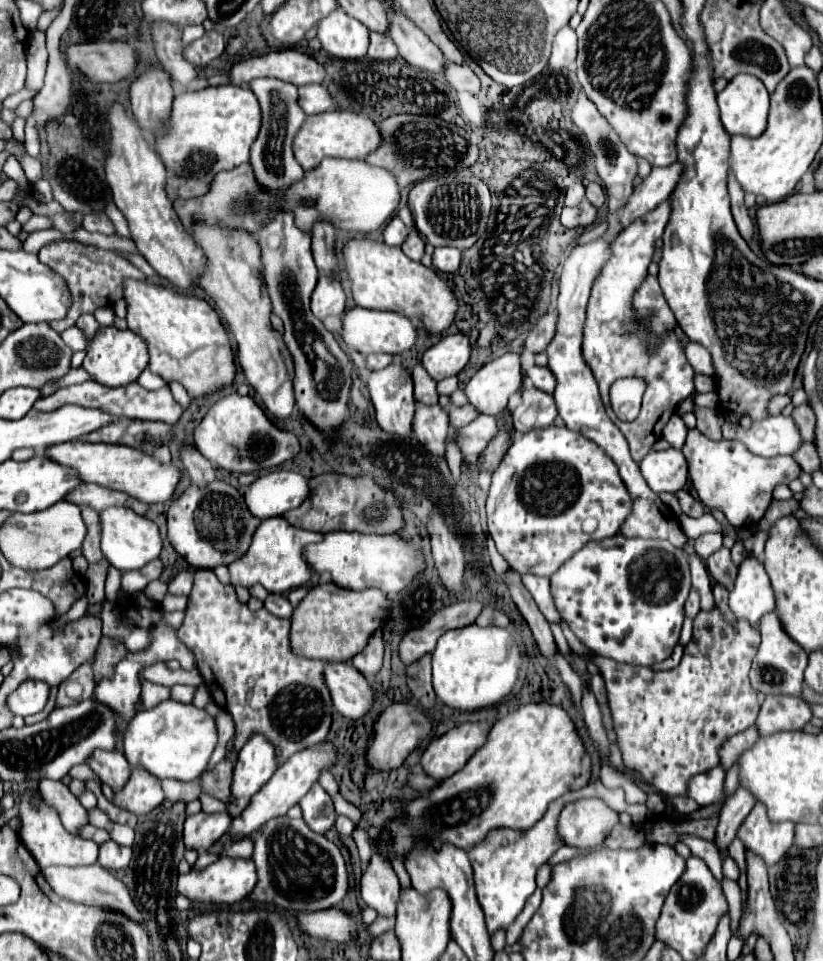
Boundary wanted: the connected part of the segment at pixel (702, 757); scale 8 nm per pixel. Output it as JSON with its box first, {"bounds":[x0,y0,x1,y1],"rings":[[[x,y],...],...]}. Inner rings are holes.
{"bounds":[587,608,759,798],"rings":[[[713,608],[711,612],[699,612],[693,622],[693,638],[685,646],[685,654],[679,666],[671,670],[651,670],[643,666],[619,664],[603,656],[589,656],[587,662],[597,664],[605,678],[609,706],[613,714],[613,726],[623,754],[623,764],[635,770],[647,784],[655,786],[669,798],[687,796],[687,782],[699,774],[715,768],[719,760],[719,746],[723,738],[749,728],[759,712],[755,690],[751,690],[749,668],[759,650],[759,628],[749,622],[725,622]]]}

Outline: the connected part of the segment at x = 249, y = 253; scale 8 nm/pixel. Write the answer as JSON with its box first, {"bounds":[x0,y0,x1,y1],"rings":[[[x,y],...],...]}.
{"bounds":[193,224,295,418],"rings":[[[199,224],[195,226],[193,234],[197,246],[201,246],[207,254],[207,266],[201,274],[201,288],[215,300],[215,308],[219,314],[229,322],[229,328],[237,340],[239,348],[239,362],[245,372],[247,382],[255,388],[255,392],[261,396],[265,408],[277,416],[277,418],[289,418],[291,412],[295,410],[295,398],[293,398],[293,360],[291,354],[283,342],[283,336],[273,330],[269,316],[271,316],[271,300],[265,296],[265,286],[263,286],[263,262],[261,262],[261,250],[259,242],[243,230],[223,230],[219,226],[205,226]]]}

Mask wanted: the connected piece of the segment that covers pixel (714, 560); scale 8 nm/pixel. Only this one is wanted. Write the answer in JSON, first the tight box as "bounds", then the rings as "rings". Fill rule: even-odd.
{"bounds":[707,548,737,592],"rings":[[[721,548],[713,556],[709,556],[707,570],[709,570],[709,576],[715,580],[715,584],[721,584],[731,592],[731,586],[737,578],[737,566],[733,564],[727,548]]]}

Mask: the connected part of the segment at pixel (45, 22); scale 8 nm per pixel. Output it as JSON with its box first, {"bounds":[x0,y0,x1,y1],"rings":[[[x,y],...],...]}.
{"bounds":[35,3,64,34],"rings":[[[64,3],[62,4],[62,7],[59,11],[46,11],[42,13],[35,30],[45,34],[51,22],[58,16],[58,14],[63,9],[63,6]]]}

